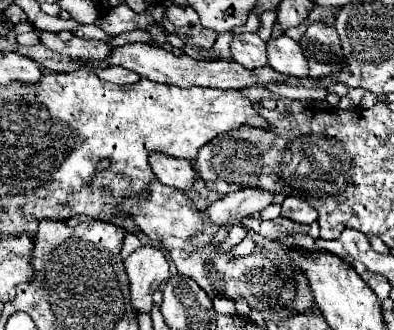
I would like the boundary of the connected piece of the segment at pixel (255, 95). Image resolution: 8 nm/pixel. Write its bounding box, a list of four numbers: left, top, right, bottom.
[241,86,271,102]

